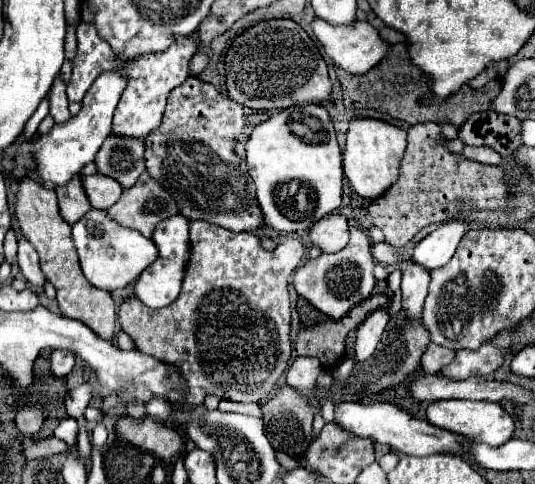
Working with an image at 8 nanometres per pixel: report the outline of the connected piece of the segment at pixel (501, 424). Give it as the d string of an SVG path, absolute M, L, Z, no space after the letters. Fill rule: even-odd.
M464 399L432 401L426 409L426 421L432 425L438 425L440 429L466 435L476 443L488 443L492 447L504 445L504 441L512 439L512 433L514 433L512 417L502 409L500 403L492 403L492 401L464 401Z

